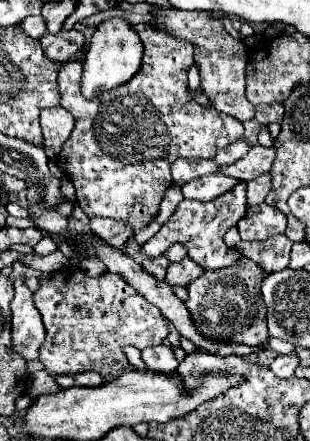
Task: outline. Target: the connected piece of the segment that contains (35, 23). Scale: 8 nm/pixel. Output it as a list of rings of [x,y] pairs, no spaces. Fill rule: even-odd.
[[[26,17],[26,19],[20,23],[20,27],[22,27],[24,33],[30,35],[32,39],[40,39],[40,37],[44,35],[44,31],[46,31],[46,23],[44,23],[40,17]]]

